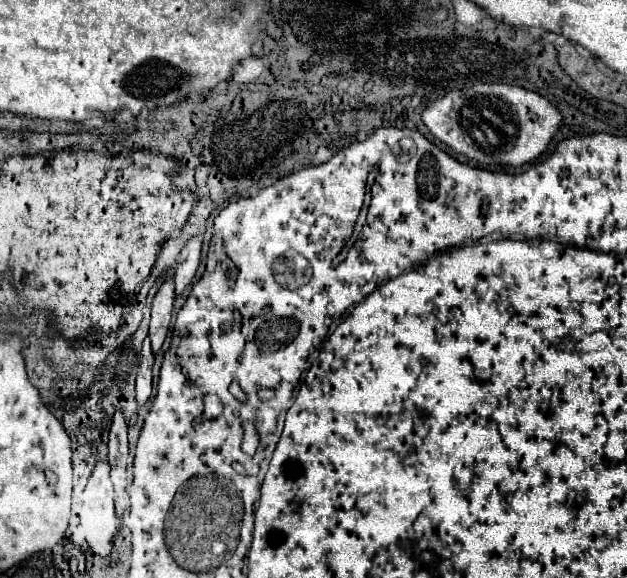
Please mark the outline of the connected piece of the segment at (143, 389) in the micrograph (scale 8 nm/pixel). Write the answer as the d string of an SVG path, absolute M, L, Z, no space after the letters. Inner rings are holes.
M146 339L142 345L142 357L140 357L140 367L138 367L138 377L136 377L136 403L138 405L144 405L150 399L152 365L154 365L154 355L150 349L150 341Z

